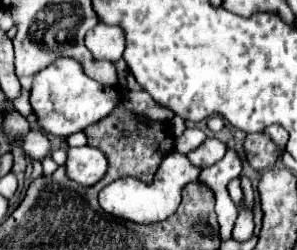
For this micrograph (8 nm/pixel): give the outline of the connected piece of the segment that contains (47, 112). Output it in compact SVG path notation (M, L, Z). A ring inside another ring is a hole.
M58 58L56 62L52 62L34 76L30 102L38 116L38 124L44 132L54 136L70 136L106 118L122 102L122 92L120 88L104 86L88 78L78 60Z

